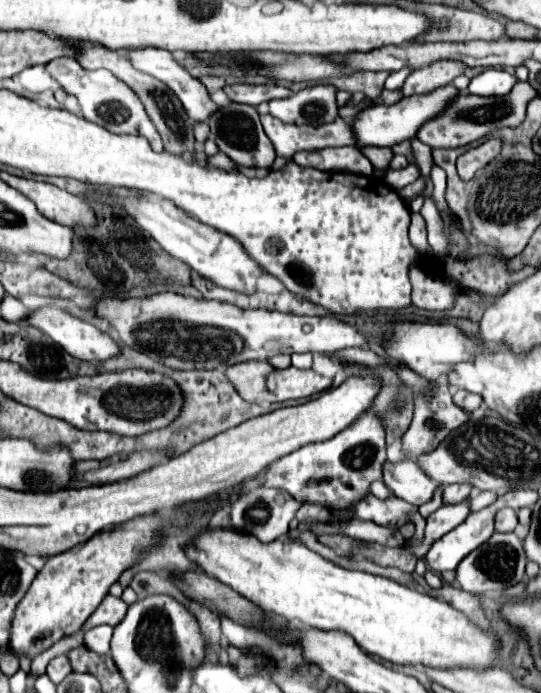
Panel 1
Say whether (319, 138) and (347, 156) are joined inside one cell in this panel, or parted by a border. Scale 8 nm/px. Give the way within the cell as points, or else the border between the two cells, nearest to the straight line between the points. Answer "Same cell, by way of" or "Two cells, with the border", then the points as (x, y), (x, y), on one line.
Two cells, with the border (292, 159), (298, 152), (301, 151), (323, 150), (324, 148), (340, 147), (345, 145), (357, 147)

